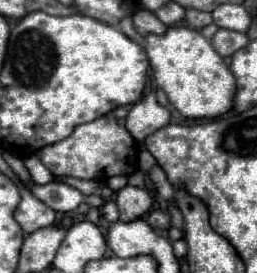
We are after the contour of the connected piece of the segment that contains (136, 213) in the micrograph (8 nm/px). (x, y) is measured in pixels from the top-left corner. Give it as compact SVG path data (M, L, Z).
M123 187L117 193L117 205L119 205L119 221L123 223L131 223L131 219L141 219L149 213L153 201L151 195L145 189L137 189L137 187Z

